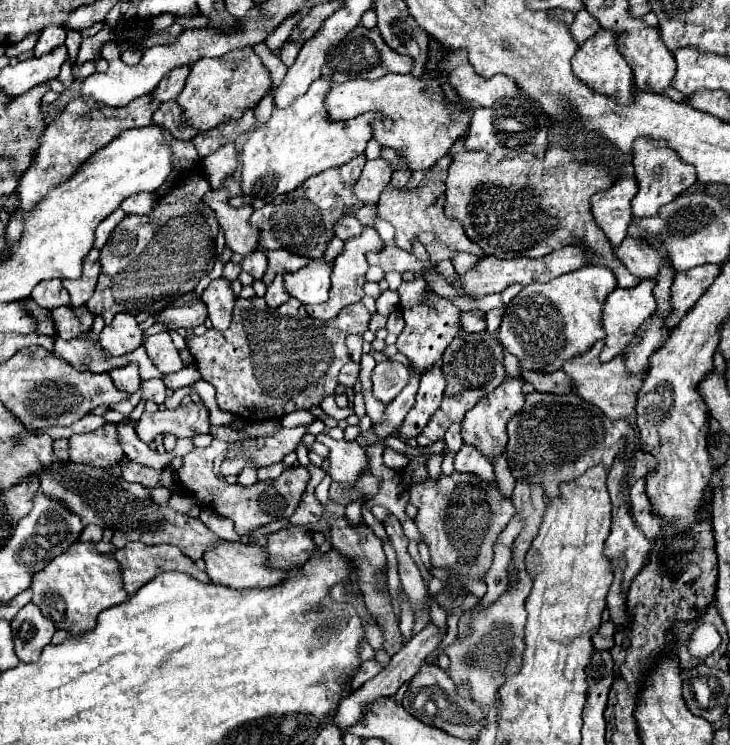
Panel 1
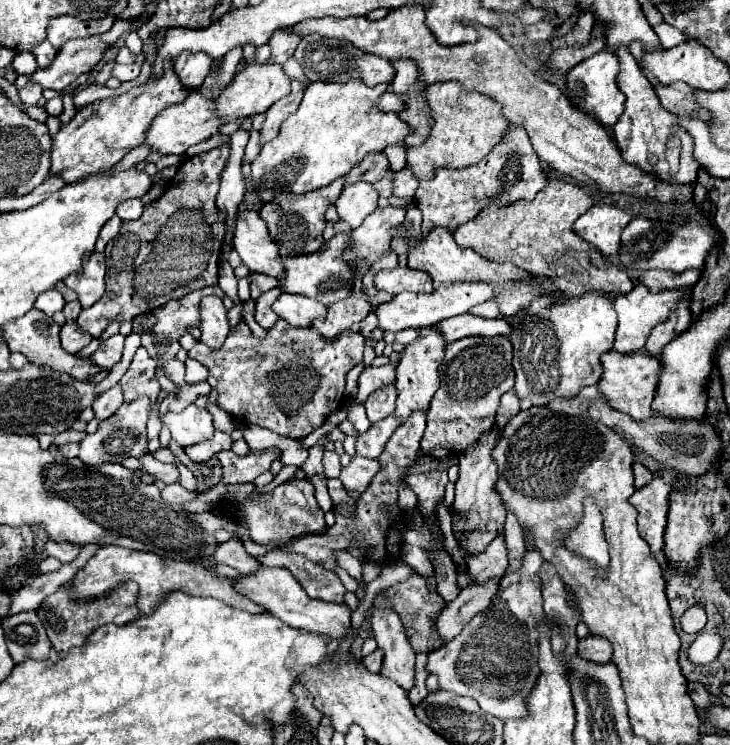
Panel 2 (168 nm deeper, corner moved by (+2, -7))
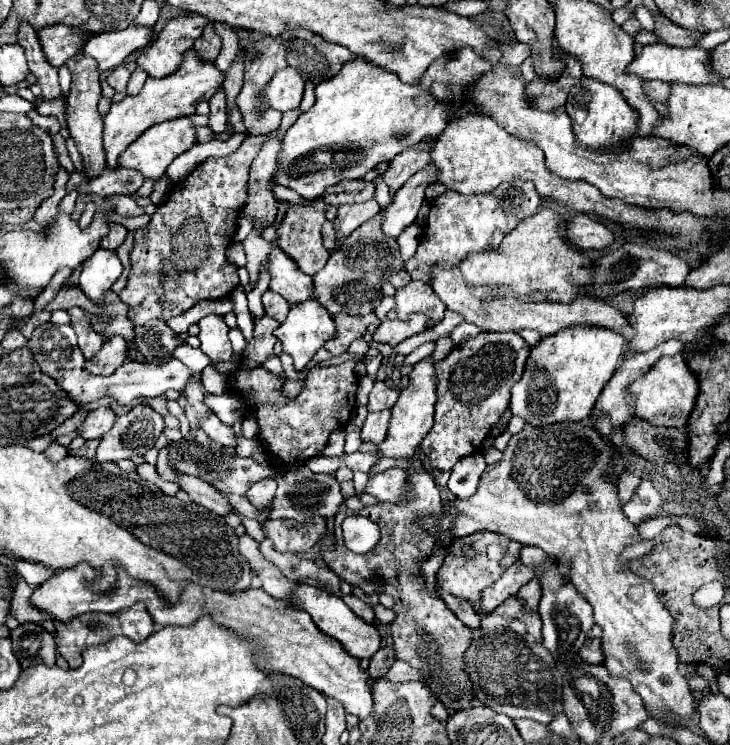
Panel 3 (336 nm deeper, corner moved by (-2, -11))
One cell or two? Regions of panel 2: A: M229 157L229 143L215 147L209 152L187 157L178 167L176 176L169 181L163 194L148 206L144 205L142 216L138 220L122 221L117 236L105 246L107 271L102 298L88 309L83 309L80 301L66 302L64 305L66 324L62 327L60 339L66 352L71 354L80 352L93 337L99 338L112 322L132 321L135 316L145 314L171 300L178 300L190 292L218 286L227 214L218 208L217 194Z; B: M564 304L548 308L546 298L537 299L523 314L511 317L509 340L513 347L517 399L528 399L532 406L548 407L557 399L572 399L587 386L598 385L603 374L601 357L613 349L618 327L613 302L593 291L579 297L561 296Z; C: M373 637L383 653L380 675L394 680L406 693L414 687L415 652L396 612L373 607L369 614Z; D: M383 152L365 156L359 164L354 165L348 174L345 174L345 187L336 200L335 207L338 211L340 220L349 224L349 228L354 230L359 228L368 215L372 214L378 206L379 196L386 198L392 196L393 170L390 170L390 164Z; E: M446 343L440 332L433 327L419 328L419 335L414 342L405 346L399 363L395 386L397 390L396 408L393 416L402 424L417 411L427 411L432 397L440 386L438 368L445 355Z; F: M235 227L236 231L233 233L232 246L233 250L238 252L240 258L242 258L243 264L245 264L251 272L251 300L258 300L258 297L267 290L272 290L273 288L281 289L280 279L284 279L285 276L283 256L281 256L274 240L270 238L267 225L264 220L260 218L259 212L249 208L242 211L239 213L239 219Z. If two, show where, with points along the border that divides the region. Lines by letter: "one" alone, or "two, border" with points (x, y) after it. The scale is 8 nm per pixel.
A: two, border (83, 309), (77, 315), (76, 322), (92, 337)
B: one
C: one
D: two, border (345, 186), (355, 181), (363, 181), (369, 183), (379, 195)
E: one
F: two, border (251, 273), (257, 272), (279, 279)

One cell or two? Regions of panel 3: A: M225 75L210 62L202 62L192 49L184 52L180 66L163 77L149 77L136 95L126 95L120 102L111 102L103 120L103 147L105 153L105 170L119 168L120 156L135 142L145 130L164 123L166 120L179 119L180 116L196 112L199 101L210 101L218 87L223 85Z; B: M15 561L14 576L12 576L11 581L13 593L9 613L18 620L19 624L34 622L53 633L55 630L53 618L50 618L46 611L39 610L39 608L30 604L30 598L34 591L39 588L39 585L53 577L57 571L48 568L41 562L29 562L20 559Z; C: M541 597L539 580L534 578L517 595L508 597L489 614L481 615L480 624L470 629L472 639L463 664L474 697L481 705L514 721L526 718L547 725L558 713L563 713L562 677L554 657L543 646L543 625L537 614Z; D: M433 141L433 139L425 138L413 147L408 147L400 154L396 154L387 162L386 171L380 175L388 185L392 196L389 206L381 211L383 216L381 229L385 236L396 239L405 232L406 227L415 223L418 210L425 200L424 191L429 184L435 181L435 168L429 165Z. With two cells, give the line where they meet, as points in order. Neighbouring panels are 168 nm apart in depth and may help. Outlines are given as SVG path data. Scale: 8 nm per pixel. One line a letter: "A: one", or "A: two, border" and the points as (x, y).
A: one
B: two, border (14, 573), (18, 573), (27, 583), (38, 585)
C: two, border (516, 595), (521, 597), (529, 608), (536, 611)
D: two, border (428, 165), (416, 171), (392, 197)

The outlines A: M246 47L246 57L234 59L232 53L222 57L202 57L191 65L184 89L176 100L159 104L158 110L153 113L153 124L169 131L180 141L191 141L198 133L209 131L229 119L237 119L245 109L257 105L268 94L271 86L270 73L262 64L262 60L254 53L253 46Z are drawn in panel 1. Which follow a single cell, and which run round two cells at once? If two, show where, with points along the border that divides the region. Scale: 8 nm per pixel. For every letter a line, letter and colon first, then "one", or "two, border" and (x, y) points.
A: two, border (174, 100), (182, 109), (182, 122), (185, 125), (194, 126), (200, 132)

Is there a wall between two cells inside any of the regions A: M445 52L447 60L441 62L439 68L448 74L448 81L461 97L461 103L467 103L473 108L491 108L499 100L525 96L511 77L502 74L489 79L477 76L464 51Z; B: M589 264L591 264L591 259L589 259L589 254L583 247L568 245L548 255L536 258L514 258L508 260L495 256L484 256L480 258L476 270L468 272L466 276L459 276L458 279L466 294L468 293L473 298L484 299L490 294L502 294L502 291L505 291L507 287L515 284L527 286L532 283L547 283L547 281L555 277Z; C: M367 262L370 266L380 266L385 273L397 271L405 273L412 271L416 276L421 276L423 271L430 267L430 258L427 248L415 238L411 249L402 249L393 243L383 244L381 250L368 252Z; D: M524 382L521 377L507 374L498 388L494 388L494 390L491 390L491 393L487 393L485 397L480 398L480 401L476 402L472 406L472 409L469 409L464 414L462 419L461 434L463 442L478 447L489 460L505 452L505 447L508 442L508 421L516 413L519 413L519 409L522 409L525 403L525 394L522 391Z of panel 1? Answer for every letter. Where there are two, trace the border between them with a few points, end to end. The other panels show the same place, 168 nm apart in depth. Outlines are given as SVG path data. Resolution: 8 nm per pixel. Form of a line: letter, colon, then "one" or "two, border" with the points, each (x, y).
A: one
B: one
C: one
D: one

